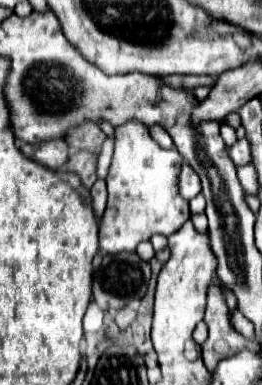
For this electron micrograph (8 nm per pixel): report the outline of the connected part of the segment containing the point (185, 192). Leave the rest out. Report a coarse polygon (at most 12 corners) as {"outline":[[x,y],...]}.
{"outline":[[185,162],[179,192],[185,200],[201,192],[199,176]]}

